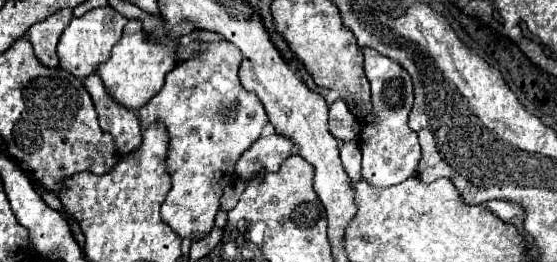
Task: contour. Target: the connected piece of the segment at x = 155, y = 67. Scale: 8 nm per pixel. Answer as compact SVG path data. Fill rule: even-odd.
M129 21L127 27L123 29L123 39L113 47L111 57L107 59L107 63L101 63L95 73L101 77L107 93L125 109L129 111L137 111L141 109L145 103L151 101L153 95L157 95L165 83L165 75L175 67L175 59L173 59L173 51L171 47L155 41L155 39L147 39L147 35L143 33L143 27L139 21Z

